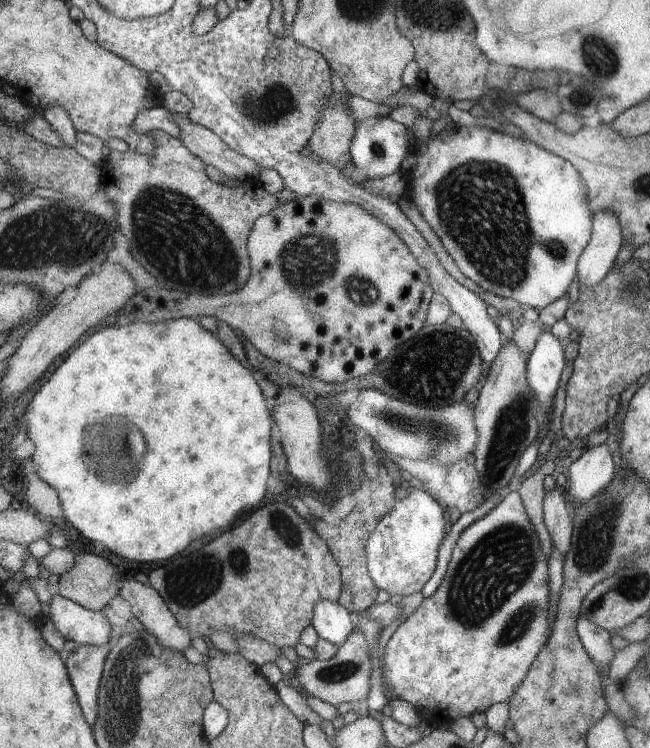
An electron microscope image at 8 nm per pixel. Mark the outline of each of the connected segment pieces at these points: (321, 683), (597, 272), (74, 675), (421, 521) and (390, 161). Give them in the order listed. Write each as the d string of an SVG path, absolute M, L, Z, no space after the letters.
M355 629L348 636L348 640L339 645L338 653L334 654L330 660L303 660L302 664L297 666L294 676L298 680L300 691L335 707L343 702L365 705L368 692L370 692L370 674L372 674L370 646L364 634Z
M598 210L594 217L591 240L580 256L578 277L581 286L594 288L612 270L622 247L622 230L616 214L610 210Z
M109 643L104 646L80 645L65 658L68 660L68 674L72 684L75 685L80 704L83 705L84 717L92 726L96 724L98 710L100 710L98 705L100 682L111 649L112 644Z
M411 488L406 498L398 499L366 544L367 568L380 590L402 597L421 593L436 569L439 547L447 535L447 523L447 511L425 490Z
M370 116L360 124L355 124L351 143L351 161L357 168L366 170L368 179L378 179L393 174L400 168L404 156L408 154L406 128L388 116Z

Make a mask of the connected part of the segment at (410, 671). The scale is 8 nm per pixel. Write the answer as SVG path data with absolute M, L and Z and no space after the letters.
M510 492L486 516L476 520L460 534L453 548L446 576L444 576L442 584L438 586L438 590L432 596L424 598L418 609L398 626L398 630L392 634L385 646L383 680L386 682L386 686L389 687L394 699L412 704L419 714L424 717L426 723L435 727L447 726L454 718L471 717L472 714L485 712L492 704L509 701L511 696L519 691L520 684L523 684L527 673L531 671L531 665L535 663L539 653L543 651L544 644L547 644L546 640L551 636L550 622L548 622L548 608L550 608L548 562L546 562L546 556L542 552L543 549L539 536L531 524L531 518L528 517L523 498L520 497L518 492Z

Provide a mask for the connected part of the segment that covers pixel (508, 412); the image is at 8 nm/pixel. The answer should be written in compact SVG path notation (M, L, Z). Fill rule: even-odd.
M505 340L498 358L492 362L488 380L482 386L478 404L474 408L478 438L472 452L476 472L479 472L480 484L484 488L484 502L508 486L521 456L538 434L538 404L526 380L526 366L526 356L520 352L520 348L513 340Z

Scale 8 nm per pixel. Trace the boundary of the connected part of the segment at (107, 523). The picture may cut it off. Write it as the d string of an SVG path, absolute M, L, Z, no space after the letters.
M181 317L175 320L160 320L160 322L132 322L129 324L116 324L116 326L114 326L114 324L110 324L110 326L104 325L104 328L88 336L82 344L78 345L76 350L62 360L64 362L60 363L60 366L52 376L50 376L48 382L46 382L46 384L38 390L34 398L32 398L32 402L30 402L27 408L24 421L24 424L28 427L28 441L31 441L33 446L36 447L36 452L34 452L32 460L36 464L37 473L42 481L48 483L48 485L54 488L58 493L62 510L64 510L64 514L66 515L65 521L70 522L86 539L92 542L101 542L114 554L126 558L126 560L152 564L152 562L168 560L168 558L172 558L174 554L180 554L180 552L182 552L184 548L188 548L188 544L194 542L196 538L202 538L202 536L206 536L206 534L212 534L214 530L226 530L226 528L230 528L244 512L246 512L246 516L250 514L250 510L266 496L266 482L268 482L268 476L270 476L270 462L272 462L272 441L275 435L274 429L276 429L271 409L266 405L264 392L262 392L262 388L258 386L258 382L254 380L253 370L246 368L218 337L210 330L203 328L198 322L193 320L192 317Z

